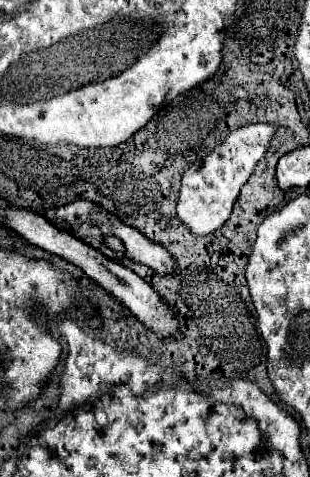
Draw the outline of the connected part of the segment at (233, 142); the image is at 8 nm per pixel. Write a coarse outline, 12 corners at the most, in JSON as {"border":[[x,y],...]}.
{"border":[[275,127],[227,135],[183,173],[177,215],[209,235],[229,219]]}

